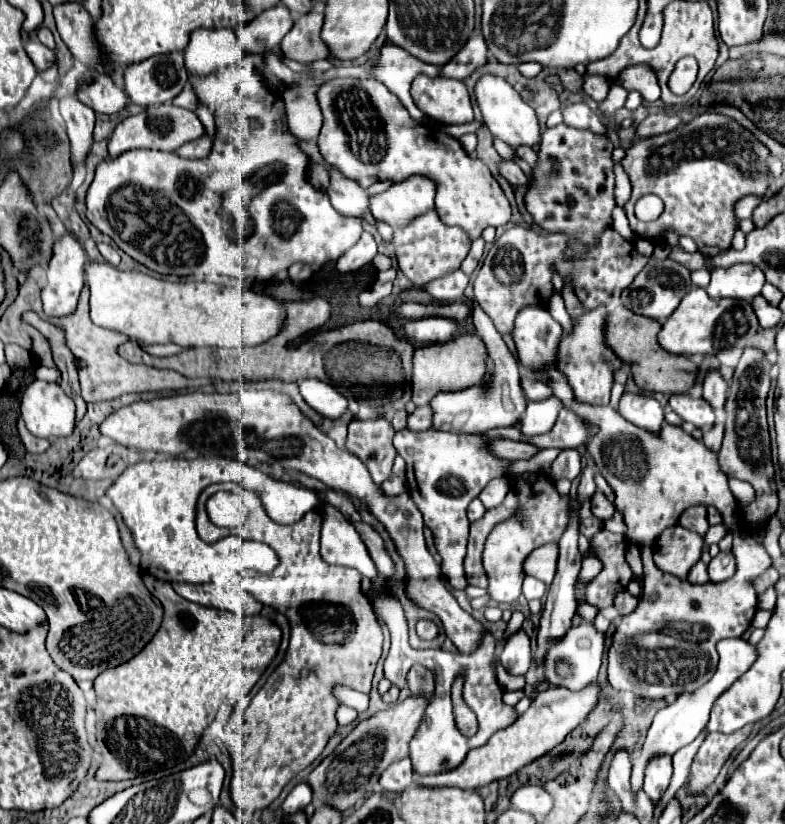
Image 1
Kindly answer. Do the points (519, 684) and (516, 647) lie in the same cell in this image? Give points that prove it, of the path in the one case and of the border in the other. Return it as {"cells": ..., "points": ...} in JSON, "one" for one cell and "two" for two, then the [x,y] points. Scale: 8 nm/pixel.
{"cells":"two","points":[[499,662],[503,665],[503,668],[505,668],[505,670],[509,672],[509,674],[515,676],[524,676]]}

